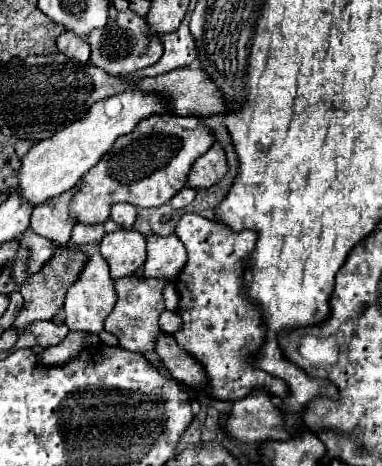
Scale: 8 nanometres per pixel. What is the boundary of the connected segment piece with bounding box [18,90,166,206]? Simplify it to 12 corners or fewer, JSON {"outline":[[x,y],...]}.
{"outline":[[156,94],[104,98],[34,144],[18,192],[44,204],[76,182],[118,136],[166,112]]}

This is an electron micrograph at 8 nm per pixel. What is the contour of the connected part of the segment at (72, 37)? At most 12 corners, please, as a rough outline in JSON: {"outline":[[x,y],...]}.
{"outline":[[74,32],[58,38],[58,50],[78,62],[88,62],[90,46]]}

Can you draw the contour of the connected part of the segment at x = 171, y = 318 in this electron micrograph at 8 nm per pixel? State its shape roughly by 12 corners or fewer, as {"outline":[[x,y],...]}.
{"outline":[[176,312],[160,314],[162,332],[174,334],[180,326]]}

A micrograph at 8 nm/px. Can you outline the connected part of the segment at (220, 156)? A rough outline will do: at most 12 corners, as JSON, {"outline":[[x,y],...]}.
{"outline":[[216,142],[192,164],[188,186],[210,188],[226,174]]}

